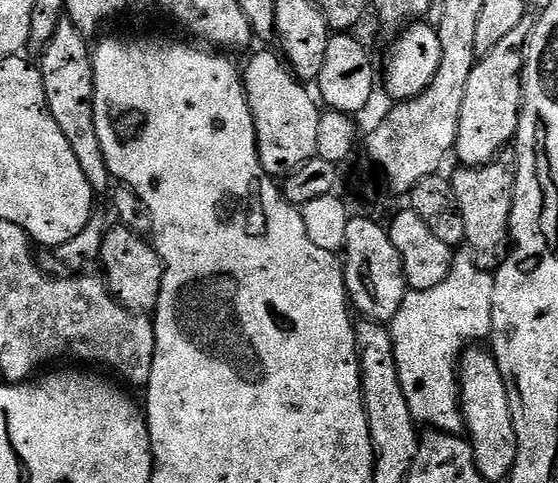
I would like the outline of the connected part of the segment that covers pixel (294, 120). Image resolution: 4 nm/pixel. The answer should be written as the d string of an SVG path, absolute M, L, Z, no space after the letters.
M260 51L249 57L248 64L242 67L242 82L254 119L256 148L264 172L273 177L286 177L306 161L317 158L318 121L322 111L314 95L312 100L309 88L292 74L283 58L272 51Z

